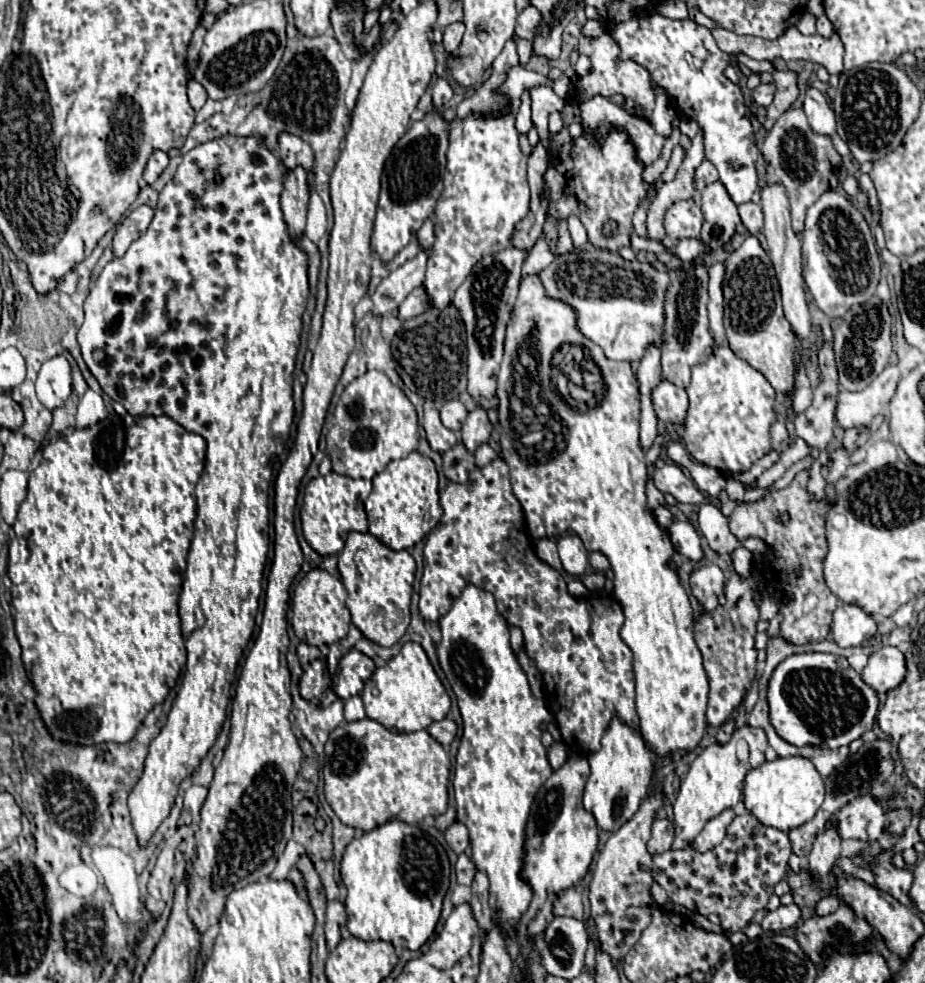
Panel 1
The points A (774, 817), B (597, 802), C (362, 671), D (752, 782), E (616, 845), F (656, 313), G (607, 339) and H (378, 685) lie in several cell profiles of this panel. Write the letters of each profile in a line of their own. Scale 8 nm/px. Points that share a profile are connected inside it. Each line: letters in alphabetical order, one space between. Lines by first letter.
A D
B
C
E
F G
H

